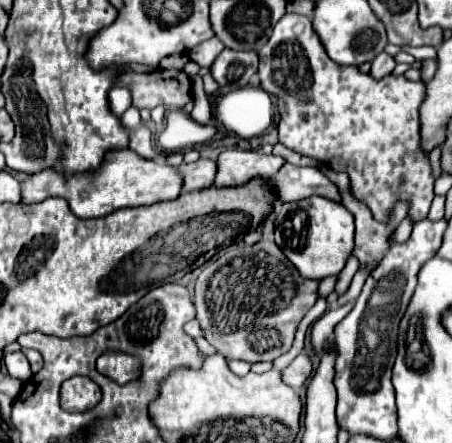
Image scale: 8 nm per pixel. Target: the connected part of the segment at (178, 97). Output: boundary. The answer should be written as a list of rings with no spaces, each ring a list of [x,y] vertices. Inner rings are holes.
[[[155,70],[151,74],[123,72],[117,86],[129,84],[133,106],[149,108],[183,108],[191,100],[191,78],[183,70]]]

